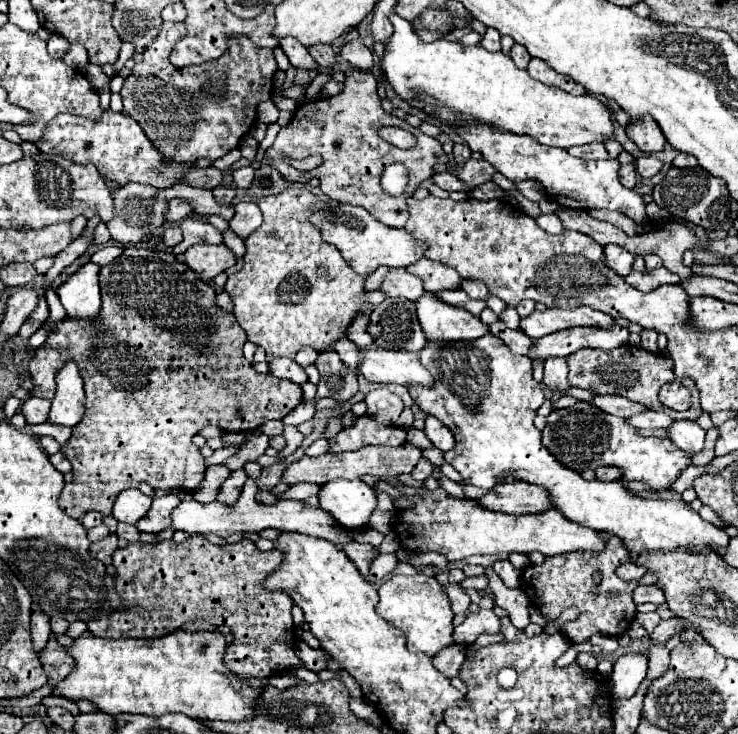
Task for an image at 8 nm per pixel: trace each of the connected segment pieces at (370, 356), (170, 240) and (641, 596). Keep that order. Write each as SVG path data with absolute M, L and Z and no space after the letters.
M370 346L364 350L364 360L358 366L368 382L378 384L418 384L424 388L434 386L432 374L422 366L416 352L394 352Z
M178 226L166 228L164 234L162 234L162 242L164 242L166 246L176 246L178 242L182 242L182 230L180 230Z
M638 586L634 590L634 604L644 604L644 602L652 602L652 604L664 604L664 592L660 588L654 586Z

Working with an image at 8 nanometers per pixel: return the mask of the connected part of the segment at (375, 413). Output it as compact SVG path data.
M378 388L378 390L368 392L364 402L368 406L366 414L378 422L384 422L384 424L396 424L400 412L404 408L402 400L396 394L388 392L386 388Z

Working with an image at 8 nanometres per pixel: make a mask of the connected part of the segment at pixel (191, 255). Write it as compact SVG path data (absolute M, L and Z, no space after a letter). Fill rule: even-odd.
M196 244L190 246L184 254L182 260L194 270L198 272L198 276L202 280L212 280L216 274L228 270L230 266L234 266L236 256L232 254L230 248L226 248L224 244L220 246L212 246L212 244Z

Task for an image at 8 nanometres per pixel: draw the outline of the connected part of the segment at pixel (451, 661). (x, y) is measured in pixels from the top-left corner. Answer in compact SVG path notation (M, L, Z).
M450 644L448 648L444 646L436 656L432 656L432 664L446 678L454 678L454 676L458 676L458 670L462 666L464 656L466 656L466 646L462 646L462 644Z

